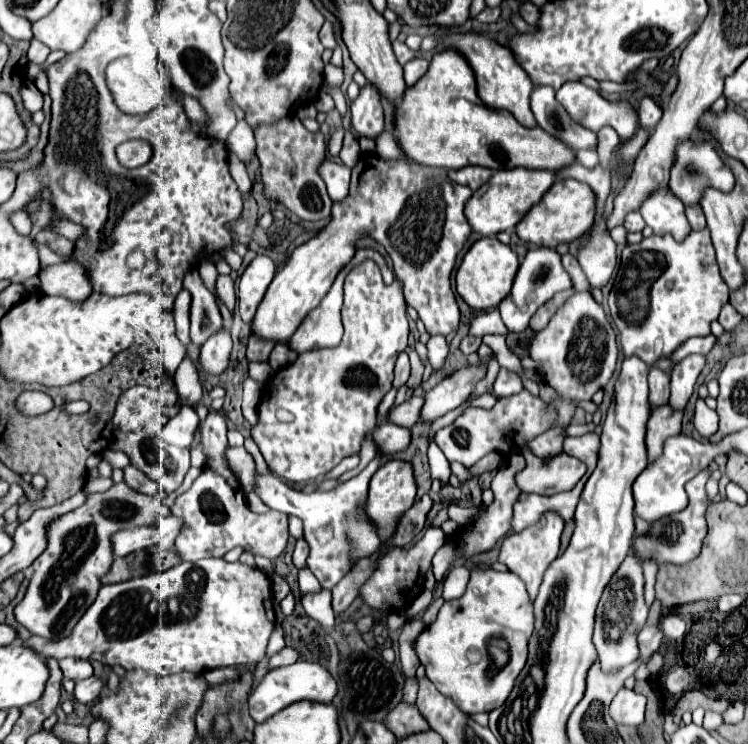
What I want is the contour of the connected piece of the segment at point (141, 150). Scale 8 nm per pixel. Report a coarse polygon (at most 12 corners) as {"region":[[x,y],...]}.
{"region":[[132,139],[116,147],[124,167],[150,161],[152,145]]}

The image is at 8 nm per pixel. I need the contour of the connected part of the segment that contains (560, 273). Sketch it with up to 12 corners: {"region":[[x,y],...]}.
{"region":[[546,247],[524,257],[498,307],[510,333],[554,293],[572,289],[560,255]]}

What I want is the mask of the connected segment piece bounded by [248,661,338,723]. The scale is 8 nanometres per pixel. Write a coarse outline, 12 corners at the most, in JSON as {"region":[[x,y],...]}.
{"region":[[310,661],[268,671],[250,695],[264,723],[308,699],[332,703],[338,683]]}

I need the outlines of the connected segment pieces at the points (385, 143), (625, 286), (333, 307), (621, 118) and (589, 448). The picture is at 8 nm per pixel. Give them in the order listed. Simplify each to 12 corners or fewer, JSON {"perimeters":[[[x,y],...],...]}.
{"perimeters":[[[392,133],[376,137],[376,151],[386,161],[408,159]],[[708,229],[626,245],[608,297],[624,357],[710,335],[730,289]],[[342,267],[322,303],[290,337],[296,353],[336,347],[342,339]],[[568,81],[556,99],[570,119],[590,131],[610,125],[634,133],[638,115],[626,101]],[[596,433],[568,437],[564,451],[586,463],[586,475],[598,463]]]}

